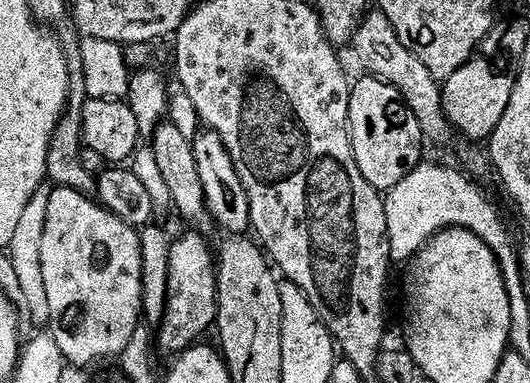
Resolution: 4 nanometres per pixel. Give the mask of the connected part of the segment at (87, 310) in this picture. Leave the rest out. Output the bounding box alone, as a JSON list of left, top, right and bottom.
[43,187,143,365]

